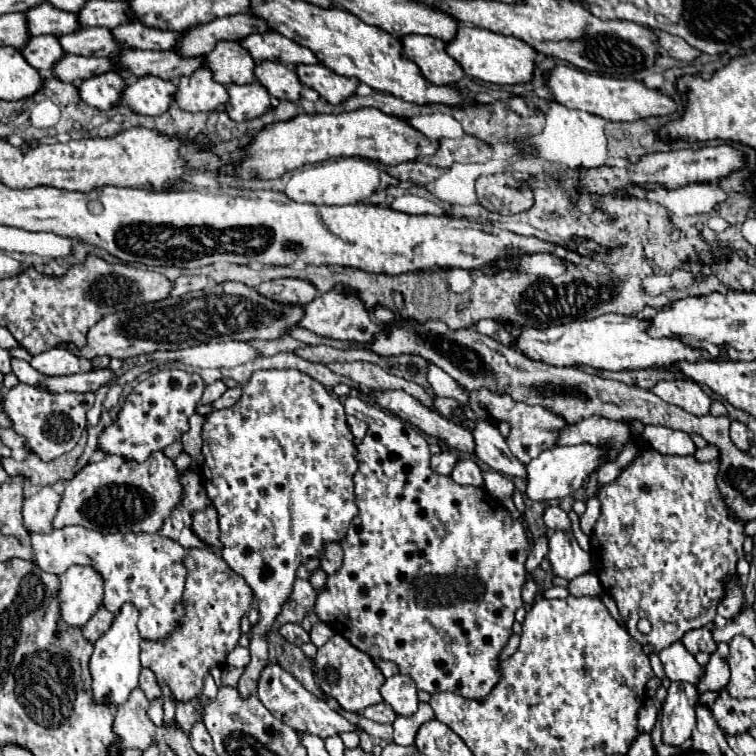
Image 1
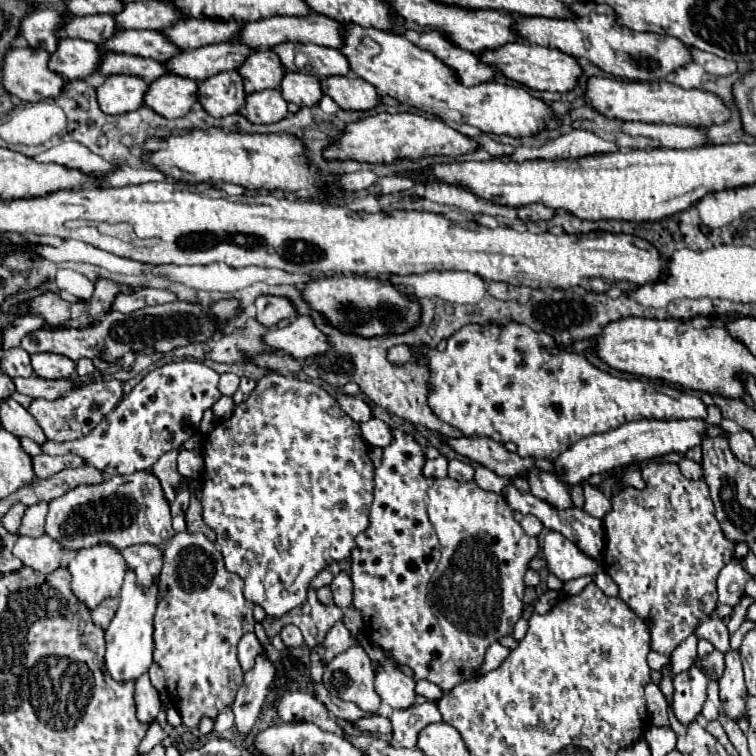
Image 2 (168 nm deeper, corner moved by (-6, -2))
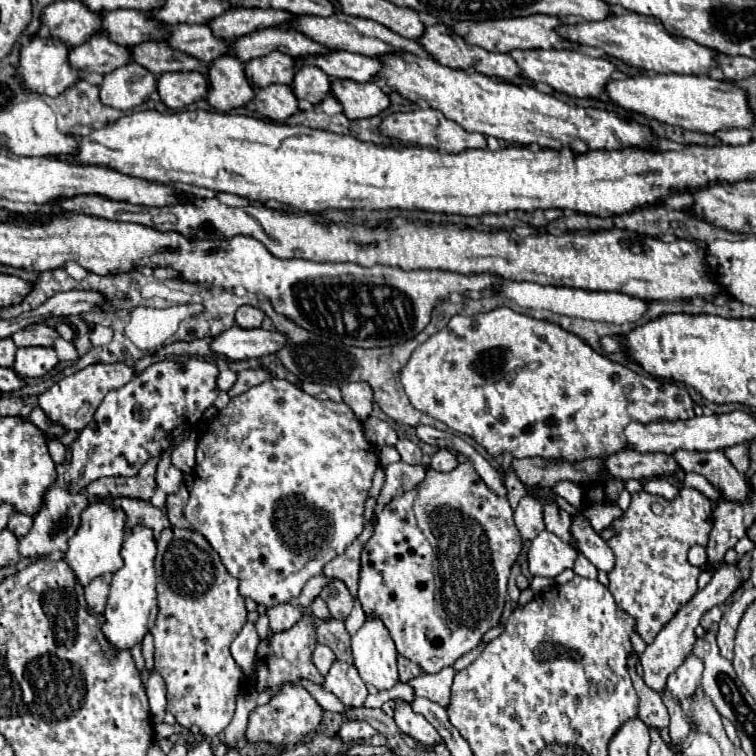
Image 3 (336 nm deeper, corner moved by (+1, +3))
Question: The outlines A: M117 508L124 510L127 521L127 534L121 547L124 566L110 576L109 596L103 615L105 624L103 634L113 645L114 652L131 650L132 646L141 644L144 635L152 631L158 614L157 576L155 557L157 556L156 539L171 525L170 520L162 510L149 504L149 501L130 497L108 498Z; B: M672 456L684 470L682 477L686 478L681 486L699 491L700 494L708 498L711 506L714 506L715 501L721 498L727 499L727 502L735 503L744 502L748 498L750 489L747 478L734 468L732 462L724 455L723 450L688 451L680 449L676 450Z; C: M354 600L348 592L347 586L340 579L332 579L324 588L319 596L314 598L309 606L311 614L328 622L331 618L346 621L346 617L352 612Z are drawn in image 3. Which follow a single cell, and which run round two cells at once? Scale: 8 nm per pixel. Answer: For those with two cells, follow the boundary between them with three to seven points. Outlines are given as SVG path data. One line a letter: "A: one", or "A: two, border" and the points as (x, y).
A: two, border (127, 531), (134, 525), (146, 525), (152, 530), (155, 539)
B: two, border (684, 473), (695, 471), (703, 475), (718, 490), (722, 497)
C: two, border (319, 594), (319, 597), (326, 604), (331, 617)

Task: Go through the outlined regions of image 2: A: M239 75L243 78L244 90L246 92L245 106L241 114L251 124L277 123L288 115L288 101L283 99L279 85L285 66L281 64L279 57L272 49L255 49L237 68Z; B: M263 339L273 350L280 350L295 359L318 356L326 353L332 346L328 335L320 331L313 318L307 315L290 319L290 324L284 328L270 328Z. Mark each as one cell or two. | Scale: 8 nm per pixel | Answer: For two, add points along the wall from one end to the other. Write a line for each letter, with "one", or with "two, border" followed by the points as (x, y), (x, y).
A: two, border (278, 88), (266, 88), (246, 94)
B: one

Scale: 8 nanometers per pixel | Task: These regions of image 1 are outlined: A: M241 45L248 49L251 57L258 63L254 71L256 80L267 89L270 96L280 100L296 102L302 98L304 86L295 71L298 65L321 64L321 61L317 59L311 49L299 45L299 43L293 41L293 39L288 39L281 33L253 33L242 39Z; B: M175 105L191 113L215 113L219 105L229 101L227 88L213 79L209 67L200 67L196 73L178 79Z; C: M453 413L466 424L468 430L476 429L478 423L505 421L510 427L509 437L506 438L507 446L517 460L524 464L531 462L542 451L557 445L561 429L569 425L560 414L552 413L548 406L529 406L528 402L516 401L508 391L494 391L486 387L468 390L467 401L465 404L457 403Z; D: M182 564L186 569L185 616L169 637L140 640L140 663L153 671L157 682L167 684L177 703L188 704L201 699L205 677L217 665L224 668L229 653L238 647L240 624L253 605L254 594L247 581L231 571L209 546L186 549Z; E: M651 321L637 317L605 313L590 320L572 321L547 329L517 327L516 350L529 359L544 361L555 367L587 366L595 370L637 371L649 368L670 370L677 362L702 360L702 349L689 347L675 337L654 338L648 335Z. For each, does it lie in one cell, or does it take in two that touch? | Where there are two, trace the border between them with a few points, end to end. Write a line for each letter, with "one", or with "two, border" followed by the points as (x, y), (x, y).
A: two, border (258, 64), (262, 60), (272, 60), (294, 68)
B: one
C: one
D: one
E: one

